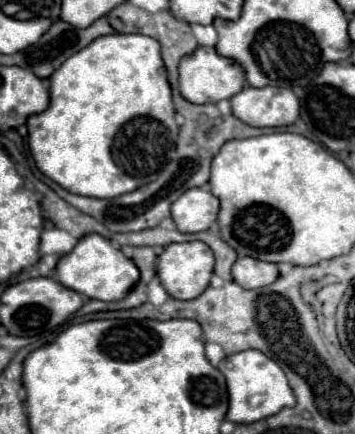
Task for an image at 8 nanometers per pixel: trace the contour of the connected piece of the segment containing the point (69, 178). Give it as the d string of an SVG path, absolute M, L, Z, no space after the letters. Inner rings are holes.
M109 34L93 40L85 50L69 56L49 78L51 102L47 110L27 118L29 148L37 168L71 194L117 198L153 182L169 162L179 126L171 100L167 70L155 38L145 34Z

